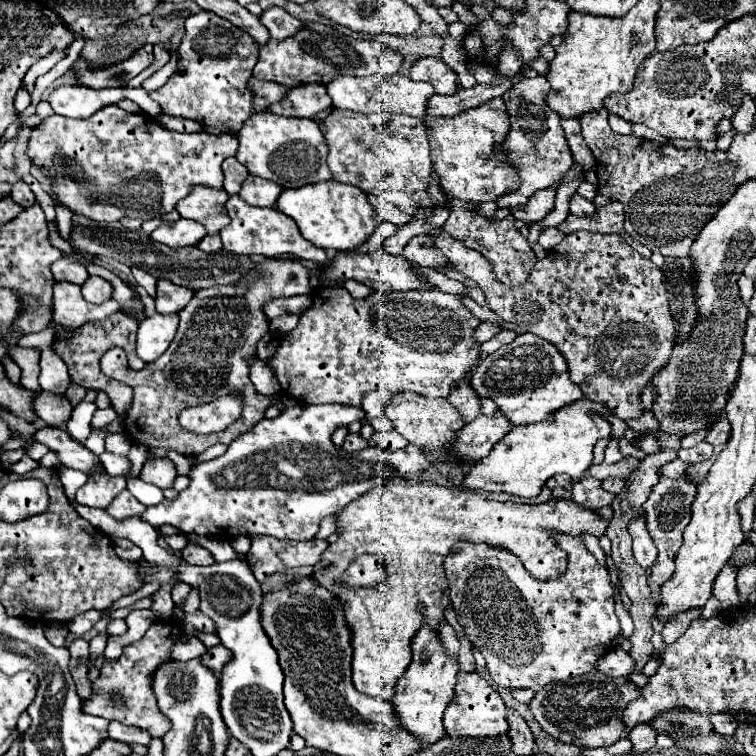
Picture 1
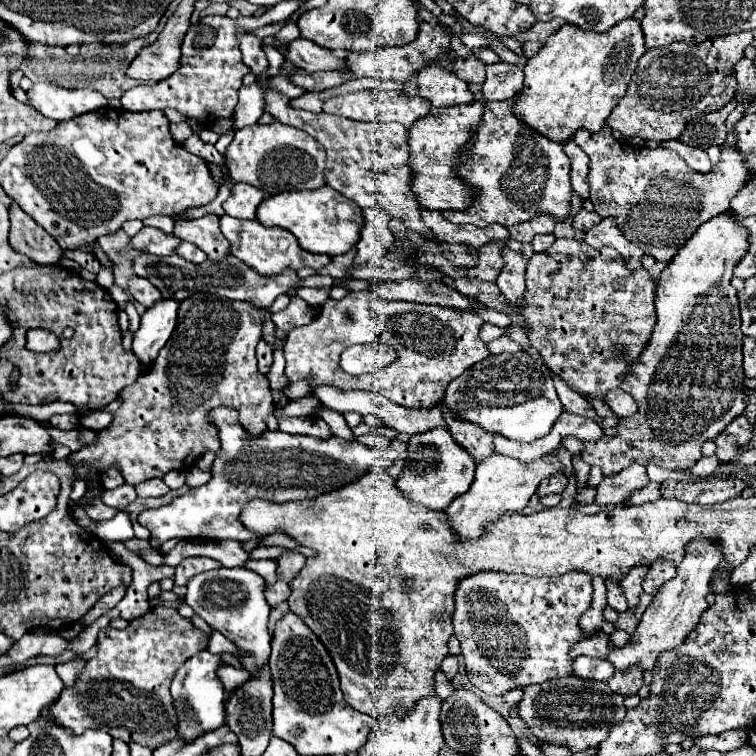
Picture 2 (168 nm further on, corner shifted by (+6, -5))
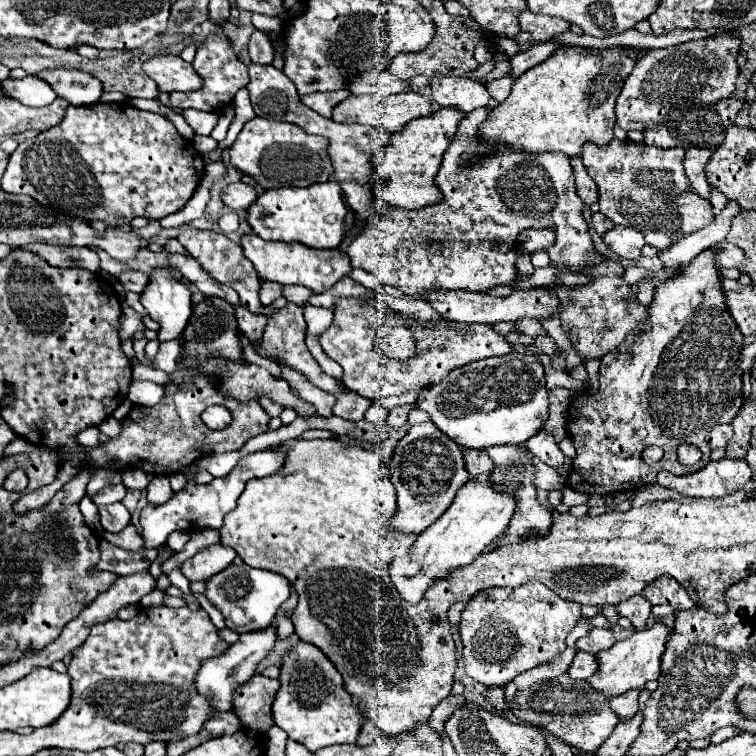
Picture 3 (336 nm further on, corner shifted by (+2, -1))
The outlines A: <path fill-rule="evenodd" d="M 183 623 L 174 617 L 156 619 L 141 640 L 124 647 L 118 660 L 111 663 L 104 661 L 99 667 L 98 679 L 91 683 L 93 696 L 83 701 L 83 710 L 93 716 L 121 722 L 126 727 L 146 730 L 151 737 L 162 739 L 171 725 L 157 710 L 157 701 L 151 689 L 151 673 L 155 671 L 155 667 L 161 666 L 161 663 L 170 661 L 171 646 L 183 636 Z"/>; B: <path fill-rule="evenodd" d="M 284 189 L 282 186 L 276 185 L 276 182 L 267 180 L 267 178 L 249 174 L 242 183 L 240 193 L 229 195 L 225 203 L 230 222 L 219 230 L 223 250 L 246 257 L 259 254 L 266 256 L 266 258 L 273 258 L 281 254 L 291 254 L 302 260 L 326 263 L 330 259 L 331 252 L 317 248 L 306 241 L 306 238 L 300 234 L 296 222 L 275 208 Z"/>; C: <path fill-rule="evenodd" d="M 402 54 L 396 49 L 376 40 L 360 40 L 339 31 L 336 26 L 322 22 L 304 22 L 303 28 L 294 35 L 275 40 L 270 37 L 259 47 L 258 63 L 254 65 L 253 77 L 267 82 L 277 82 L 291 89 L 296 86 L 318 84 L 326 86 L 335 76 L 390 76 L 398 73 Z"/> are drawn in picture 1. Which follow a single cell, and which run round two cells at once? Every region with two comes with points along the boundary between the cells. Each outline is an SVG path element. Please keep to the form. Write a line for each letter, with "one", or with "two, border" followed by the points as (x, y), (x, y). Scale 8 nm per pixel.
A: one
B: two, border (240, 193), (239, 195), (251, 205), (274, 207)
C: one

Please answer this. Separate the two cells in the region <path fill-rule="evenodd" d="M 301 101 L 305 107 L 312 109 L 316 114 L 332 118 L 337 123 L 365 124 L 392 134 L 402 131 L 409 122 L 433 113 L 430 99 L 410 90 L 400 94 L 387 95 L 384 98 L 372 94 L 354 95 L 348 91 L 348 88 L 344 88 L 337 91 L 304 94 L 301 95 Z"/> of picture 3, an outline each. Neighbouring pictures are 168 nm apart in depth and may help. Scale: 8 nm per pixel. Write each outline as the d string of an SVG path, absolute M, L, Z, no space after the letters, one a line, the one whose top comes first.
M348 88L329 92L314 92L311 94L301 95L301 101L305 107L312 109L316 114L331 118L333 107L337 103L343 102L351 95Z
M407 90L400 94L387 95L385 98L372 94L351 94L343 102L337 103L333 107L331 118L337 123L365 124L396 134L396 132L402 131L409 122L426 117L431 113L433 111L429 98L422 97L418 92Z

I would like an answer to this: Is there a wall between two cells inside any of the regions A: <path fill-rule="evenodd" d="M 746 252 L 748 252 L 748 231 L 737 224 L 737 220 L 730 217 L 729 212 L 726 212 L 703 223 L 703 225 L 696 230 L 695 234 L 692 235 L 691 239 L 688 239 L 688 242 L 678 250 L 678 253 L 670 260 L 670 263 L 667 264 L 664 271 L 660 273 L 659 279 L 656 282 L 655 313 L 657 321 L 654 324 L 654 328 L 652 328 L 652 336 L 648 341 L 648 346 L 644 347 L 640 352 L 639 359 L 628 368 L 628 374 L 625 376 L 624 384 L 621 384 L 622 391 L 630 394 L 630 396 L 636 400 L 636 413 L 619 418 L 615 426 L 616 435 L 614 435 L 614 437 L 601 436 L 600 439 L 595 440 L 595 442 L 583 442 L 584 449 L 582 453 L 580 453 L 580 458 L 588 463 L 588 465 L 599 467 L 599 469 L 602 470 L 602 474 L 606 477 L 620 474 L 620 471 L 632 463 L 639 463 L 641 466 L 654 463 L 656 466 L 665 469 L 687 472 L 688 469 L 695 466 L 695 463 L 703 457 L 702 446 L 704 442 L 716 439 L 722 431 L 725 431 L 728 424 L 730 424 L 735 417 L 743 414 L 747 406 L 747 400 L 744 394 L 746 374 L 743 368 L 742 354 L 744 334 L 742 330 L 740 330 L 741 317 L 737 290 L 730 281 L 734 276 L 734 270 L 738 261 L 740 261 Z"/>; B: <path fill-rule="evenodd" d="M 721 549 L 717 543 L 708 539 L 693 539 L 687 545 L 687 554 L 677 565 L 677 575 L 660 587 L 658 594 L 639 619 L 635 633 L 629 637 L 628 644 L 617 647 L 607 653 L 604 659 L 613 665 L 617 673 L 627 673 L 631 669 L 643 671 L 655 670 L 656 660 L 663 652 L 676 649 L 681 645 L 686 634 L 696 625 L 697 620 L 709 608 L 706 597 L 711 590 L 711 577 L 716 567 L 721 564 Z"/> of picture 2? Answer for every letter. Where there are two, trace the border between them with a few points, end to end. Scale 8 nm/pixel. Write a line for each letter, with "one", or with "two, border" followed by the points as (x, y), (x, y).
A: one
B: one

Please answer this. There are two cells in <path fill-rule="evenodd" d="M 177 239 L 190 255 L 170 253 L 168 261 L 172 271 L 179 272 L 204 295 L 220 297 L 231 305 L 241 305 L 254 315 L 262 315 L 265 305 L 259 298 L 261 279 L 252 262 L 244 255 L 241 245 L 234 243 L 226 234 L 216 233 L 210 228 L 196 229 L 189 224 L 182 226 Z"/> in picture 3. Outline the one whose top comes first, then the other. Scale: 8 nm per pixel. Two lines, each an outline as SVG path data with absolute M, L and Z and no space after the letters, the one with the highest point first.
M189 224L182 226L182 232L177 239L188 253L200 262L200 266L208 271L210 277L216 279L217 282L229 285L238 294L242 307L254 315L262 315L265 305L260 302L259 298L261 279L252 262L244 255L241 245L234 243L226 234L216 233L210 228L196 229Z
M170 253L168 261L172 271L179 272L184 279L187 279L204 295L220 297L231 305L241 305L238 294L229 285L217 282L216 279L210 277L208 271L201 267L200 262L197 262L192 255Z

